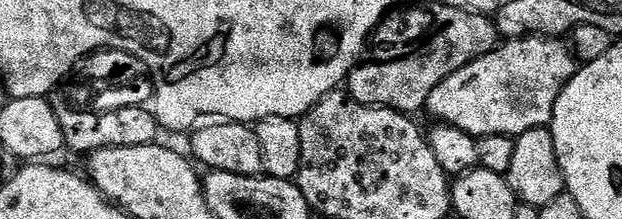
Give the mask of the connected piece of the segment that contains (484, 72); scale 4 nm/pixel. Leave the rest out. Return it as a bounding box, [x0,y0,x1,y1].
[426,33,577,137]

